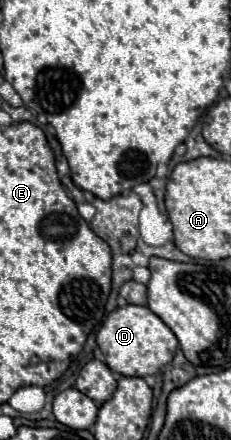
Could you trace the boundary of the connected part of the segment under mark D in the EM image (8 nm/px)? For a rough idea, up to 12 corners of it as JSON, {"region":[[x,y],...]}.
{"region":[[148,306],[116,308],[96,344],[122,376],[156,374],[178,348]]}

